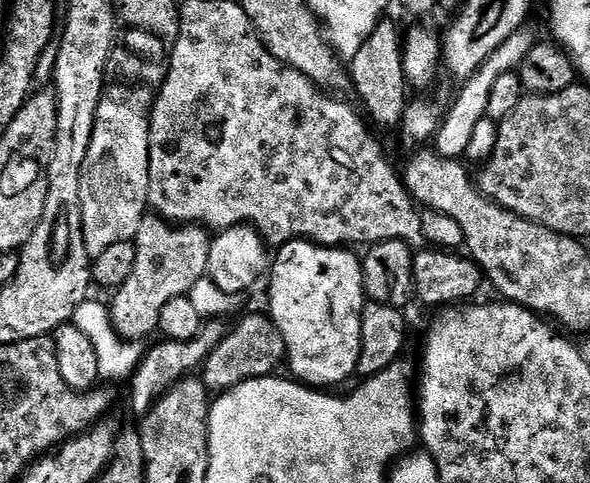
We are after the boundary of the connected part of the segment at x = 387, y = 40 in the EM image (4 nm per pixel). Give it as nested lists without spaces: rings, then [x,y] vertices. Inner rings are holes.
[[[383,18],[378,21],[378,24],[374,28],[372,34],[362,44],[360,50],[357,51],[354,57],[351,57],[348,72],[350,75],[351,87],[354,86],[361,102],[364,104],[363,109],[369,116],[369,119],[375,124],[382,126],[399,125],[402,121],[402,115],[406,111],[408,103],[408,95],[406,96],[406,88],[408,89],[408,81],[403,74],[403,62],[402,62],[402,38],[395,24],[390,21],[390,18]]]

